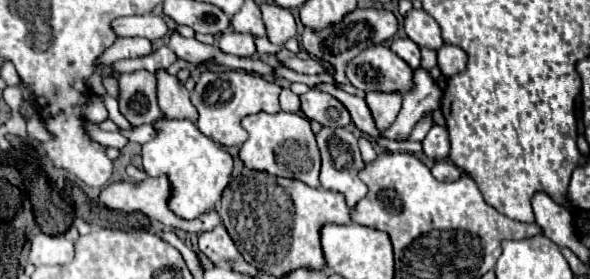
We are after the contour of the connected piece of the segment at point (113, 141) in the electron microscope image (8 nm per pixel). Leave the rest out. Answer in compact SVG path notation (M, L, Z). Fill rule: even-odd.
M88 124L88 132L90 132L90 136L92 136L96 142L100 142L100 144L104 144L104 146L116 146L116 148L122 150L122 148L128 144L128 138L122 136L120 132L104 132L104 130L96 128L94 124Z

